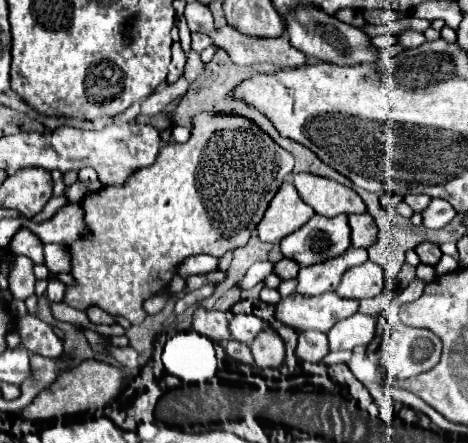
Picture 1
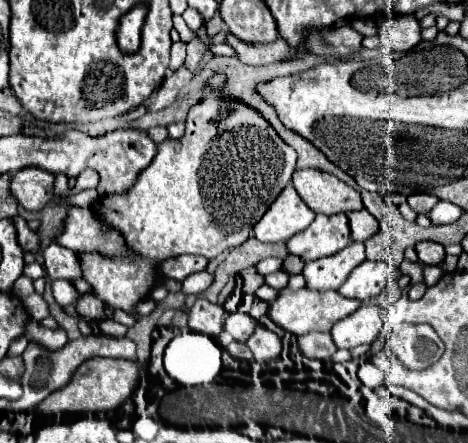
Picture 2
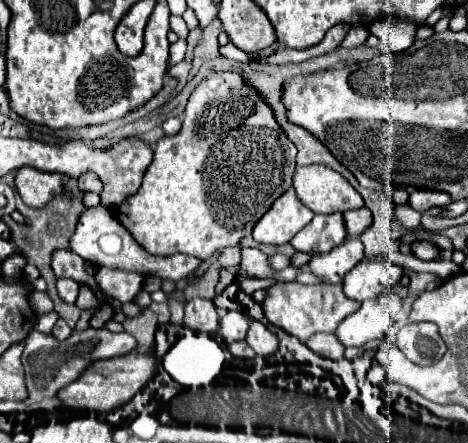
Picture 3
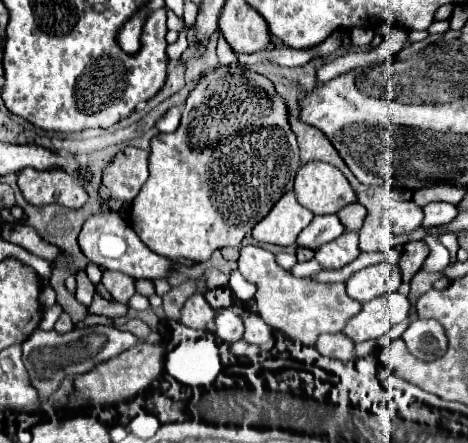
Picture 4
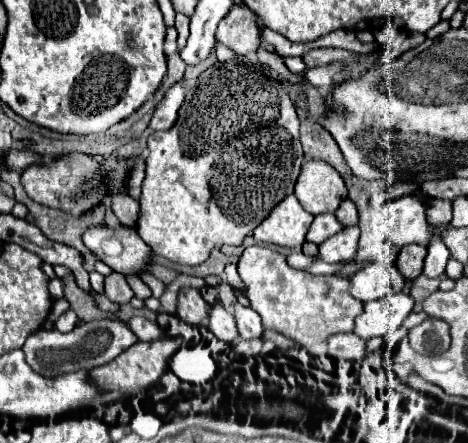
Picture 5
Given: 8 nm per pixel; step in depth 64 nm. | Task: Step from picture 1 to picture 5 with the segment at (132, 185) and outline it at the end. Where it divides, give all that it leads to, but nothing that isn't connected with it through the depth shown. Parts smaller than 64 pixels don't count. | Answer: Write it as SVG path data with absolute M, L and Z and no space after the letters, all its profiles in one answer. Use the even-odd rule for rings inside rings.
M238 58L210 66L186 92L178 122L168 132L152 132L148 136L150 156L146 158L146 178L138 200L138 236L146 240L154 254L188 266L202 264L214 248L224 244L240 246L248 234L248 226L254 230L280 200L294 192L304 162L298 138L296 108L290 104L280 82L266 68L254 66L248 60L238 64ZM112 272L104 278L104 288L106 288L106 296L118 304L126 304L134 296L126 278L122 278L122 274L116 274L116 272Z

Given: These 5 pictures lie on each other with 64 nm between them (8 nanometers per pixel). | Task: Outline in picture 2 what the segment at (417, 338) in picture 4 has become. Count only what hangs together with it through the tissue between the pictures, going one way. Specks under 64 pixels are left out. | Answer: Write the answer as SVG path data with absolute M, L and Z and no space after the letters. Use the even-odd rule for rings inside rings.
M400 324L390 330L384 352L408 370L424 370L440 360L444 342L428 324Z

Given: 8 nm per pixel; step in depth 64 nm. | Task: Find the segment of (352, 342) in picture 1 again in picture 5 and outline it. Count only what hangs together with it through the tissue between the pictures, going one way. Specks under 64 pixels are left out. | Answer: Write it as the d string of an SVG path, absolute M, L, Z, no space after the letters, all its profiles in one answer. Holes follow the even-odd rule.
M396 292L392 296L366 302L364 312L356 318L352 332L362 340L386 336L404 322L404 318L412 312L412 308L414 300L410 294L404 292Z

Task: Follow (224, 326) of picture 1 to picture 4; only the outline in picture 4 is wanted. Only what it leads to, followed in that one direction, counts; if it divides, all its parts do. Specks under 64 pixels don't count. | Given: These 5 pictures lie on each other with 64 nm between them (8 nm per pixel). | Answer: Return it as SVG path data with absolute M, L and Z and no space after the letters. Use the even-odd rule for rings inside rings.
M192 294L182 308L182 324L194 330L208 330L216 312L202 294Z

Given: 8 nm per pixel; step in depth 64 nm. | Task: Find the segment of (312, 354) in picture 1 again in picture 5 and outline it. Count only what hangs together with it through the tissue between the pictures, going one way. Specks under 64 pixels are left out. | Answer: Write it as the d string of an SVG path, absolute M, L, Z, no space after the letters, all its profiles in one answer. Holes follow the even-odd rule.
M334 334L326 340L328 346L328 356L332 358L342 358L342 360L362 360L366 356L366 342L358 340L358 336L348 334Z

